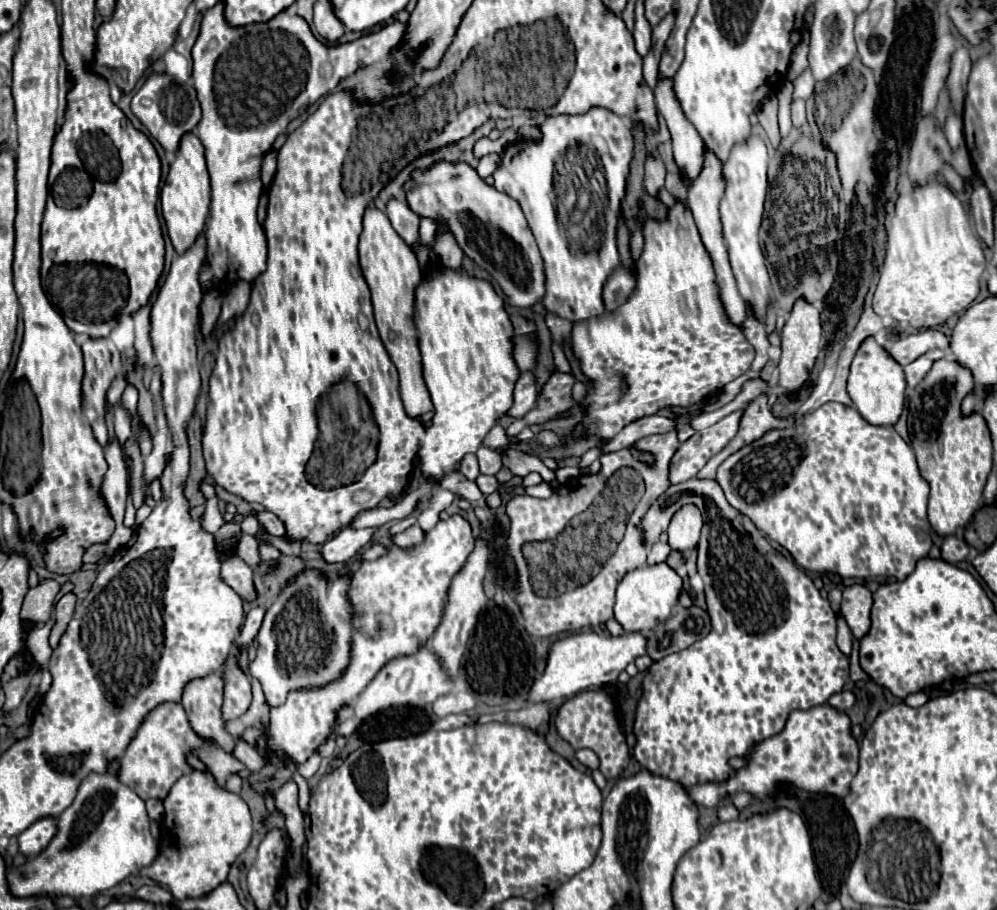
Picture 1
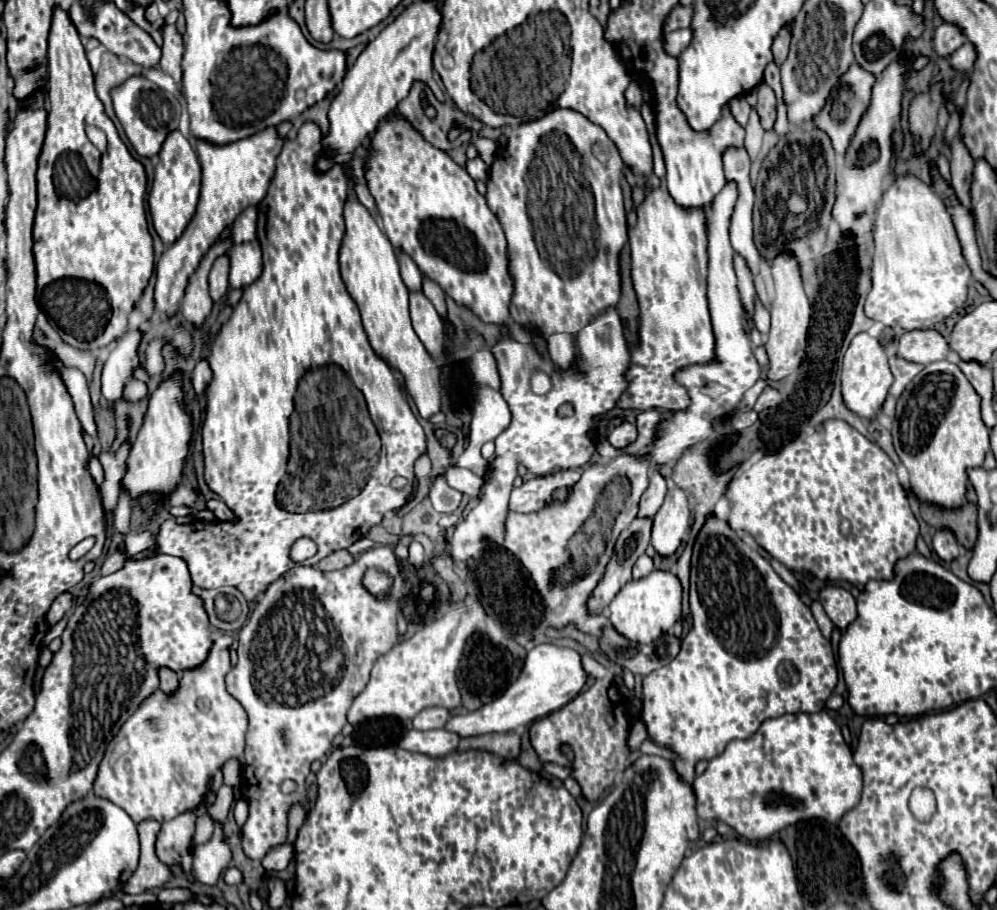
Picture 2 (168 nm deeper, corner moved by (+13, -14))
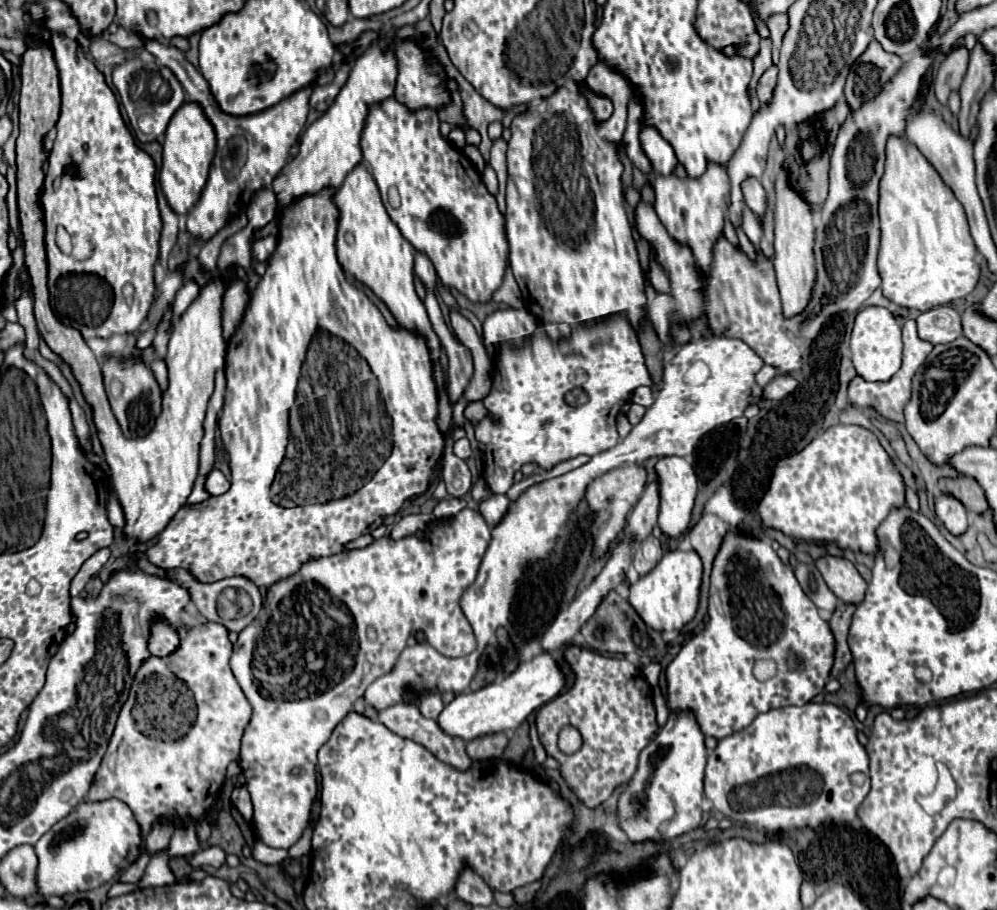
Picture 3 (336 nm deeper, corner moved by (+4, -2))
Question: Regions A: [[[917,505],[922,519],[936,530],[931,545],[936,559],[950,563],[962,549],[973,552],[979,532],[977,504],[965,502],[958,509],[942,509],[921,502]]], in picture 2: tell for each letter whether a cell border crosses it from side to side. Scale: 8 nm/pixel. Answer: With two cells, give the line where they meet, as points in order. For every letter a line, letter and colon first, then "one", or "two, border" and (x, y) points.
A: two, border (936, 530), (939, 528), (949, 528), (955, 540), (962, 548)

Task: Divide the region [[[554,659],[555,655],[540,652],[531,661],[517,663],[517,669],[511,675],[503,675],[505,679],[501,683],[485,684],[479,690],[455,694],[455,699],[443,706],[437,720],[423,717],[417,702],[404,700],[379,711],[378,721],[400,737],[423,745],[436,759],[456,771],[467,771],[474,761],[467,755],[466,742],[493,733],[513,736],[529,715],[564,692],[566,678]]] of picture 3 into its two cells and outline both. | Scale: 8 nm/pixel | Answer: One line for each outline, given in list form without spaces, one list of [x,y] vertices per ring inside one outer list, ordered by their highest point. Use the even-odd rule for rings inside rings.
[[[540,652],[531,661],[517,663],[517,669],[511,675],[508,673],[503,675],[505,679],[501,683],[485,684],[479,690],[469,689],[468,692],[455,694],[455,699],[451,703],[444,705],[441,713],[437,716],[437,725],[447,735],[463,739],[466,742],[493,733],[504,733],[508,738],[513,736],[515,731],[526,722],[529,715],[534,713],[534,711],[536,712],[538,708],[541,708],[545,703],[557,697],[557,695],[560,695],[561,692],[564,692],[566,678],[554,659],[555,655]]]
[[[407,700],[395,703],[395,705],[391,705],[391,707],[379,711],[378,721],[383,723],[383,725],[390,731],[393,731],[393,733],[397,733],[400,737],[411,739],[411,741],[423,745],[427,751],[435,755],[436,759],[443,761],[443,763],[453,767],[456,771],[469,770],[474,761],[467,755],[466,741],[447,735],[447,733],[443,732],[441,727],[437,725],[436,720],[428,719],[428,717],[423,717],[423,715],[421,715],[417,702],[406,703],[406,701]]]

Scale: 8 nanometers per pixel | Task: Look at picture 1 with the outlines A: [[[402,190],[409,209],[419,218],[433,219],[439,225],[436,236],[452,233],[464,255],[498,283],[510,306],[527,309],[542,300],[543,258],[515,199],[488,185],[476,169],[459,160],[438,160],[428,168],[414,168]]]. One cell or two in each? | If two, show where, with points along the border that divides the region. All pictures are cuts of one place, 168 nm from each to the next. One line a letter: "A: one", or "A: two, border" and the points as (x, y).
A: one

